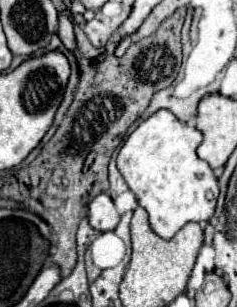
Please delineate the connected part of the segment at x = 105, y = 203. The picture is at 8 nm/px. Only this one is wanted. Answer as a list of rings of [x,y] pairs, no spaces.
[[[103,192],[89,202],[89,224],[99,232],[113,230],[119,224],[119,212],[109,194]]]

